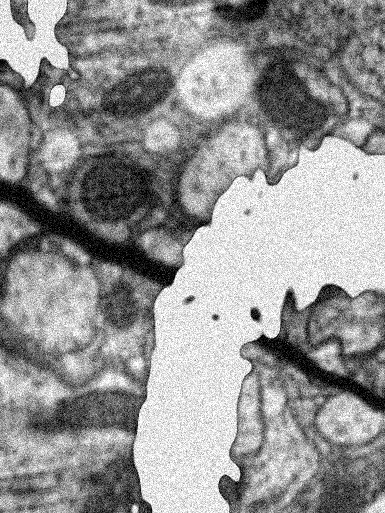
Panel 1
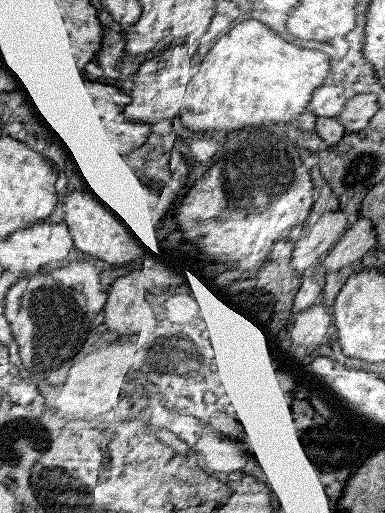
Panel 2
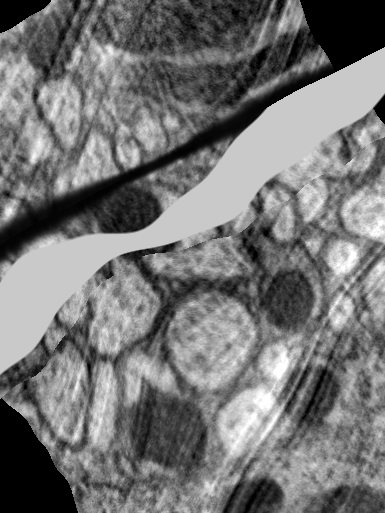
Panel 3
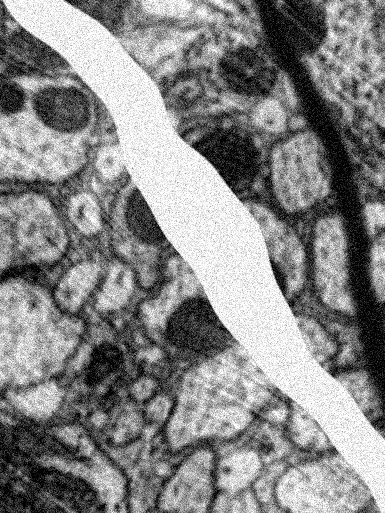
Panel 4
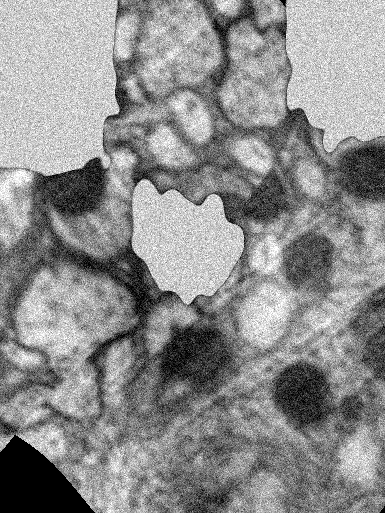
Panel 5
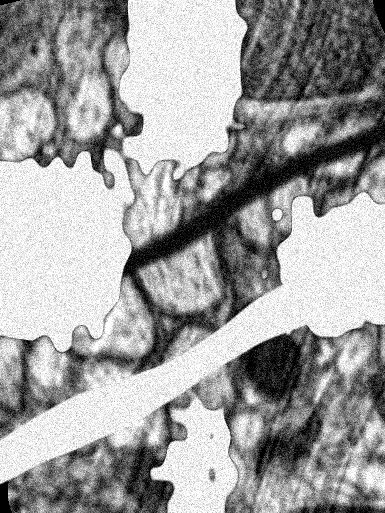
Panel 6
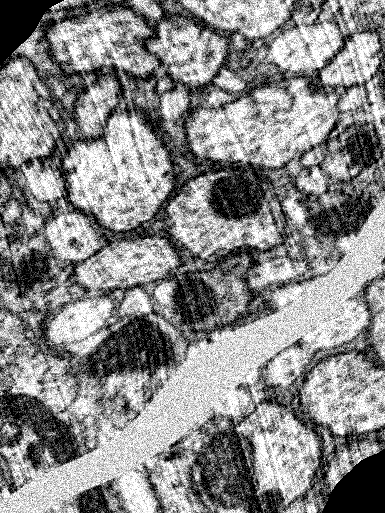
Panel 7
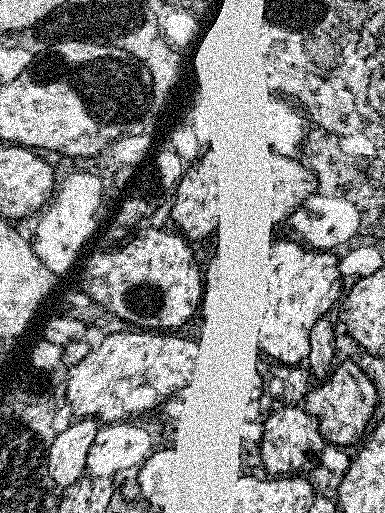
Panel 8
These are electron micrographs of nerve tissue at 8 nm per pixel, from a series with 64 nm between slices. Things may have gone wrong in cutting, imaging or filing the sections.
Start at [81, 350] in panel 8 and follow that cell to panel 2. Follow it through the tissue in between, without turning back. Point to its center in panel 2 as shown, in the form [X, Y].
[328, 101]

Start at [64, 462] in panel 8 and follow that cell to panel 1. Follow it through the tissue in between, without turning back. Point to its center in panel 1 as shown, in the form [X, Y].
[242, 416]

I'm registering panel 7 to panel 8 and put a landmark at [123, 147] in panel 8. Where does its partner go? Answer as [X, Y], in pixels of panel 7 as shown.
[241, 403]

